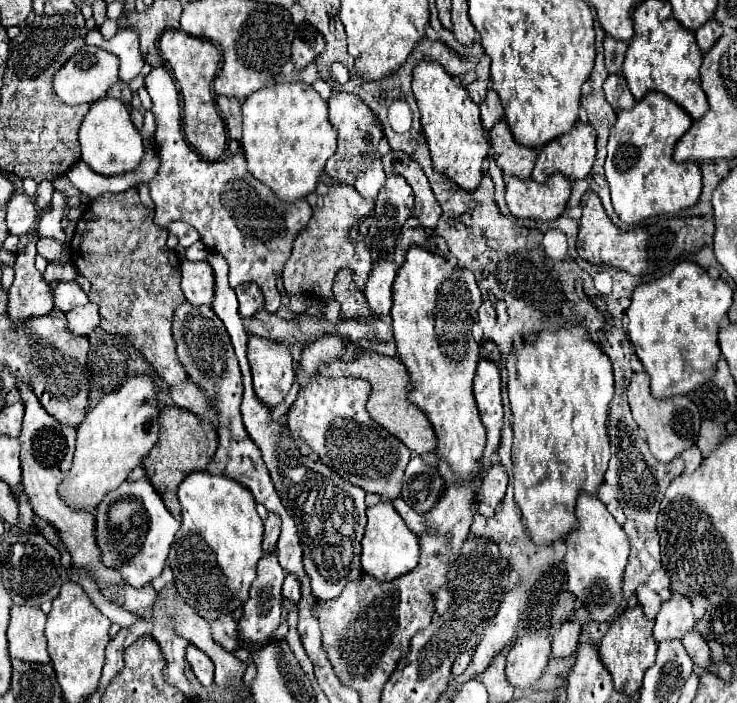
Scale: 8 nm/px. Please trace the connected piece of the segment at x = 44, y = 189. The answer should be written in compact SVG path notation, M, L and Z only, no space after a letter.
M40 182L40 184L38 184L38 190L36 190L36 196L34 196L34 200L36 200L36 204L38 204L42 210L46 210L46 208L50 206L52 192L54 192L54 186L52 186L52 182Z

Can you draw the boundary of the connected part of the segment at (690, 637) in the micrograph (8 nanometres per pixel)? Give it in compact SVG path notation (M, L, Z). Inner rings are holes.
M690 630L688 634L684 634L682 644L684 644L688 656L692 658L692 662L694 662L696 666L702 666L704 670L708 670L708 668L712 666L712 660L710 660L710 648L708 648L706 640L704 640L696 630Z

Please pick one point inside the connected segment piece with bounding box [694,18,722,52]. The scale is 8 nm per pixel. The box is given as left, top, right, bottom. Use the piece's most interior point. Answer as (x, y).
(711, 31)

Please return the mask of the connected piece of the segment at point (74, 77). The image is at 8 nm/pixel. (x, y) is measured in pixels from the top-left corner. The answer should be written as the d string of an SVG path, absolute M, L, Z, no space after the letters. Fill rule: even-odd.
M84 46L80 52L70 56L60 66L60 70L56 70L54 80L52 80L52 90L62 102L66 102L70 106L84 104L84 102L92 104L98 98L104 98L106 90L114 82L118 82L118 60L114 58L114 54L110 54L98 46Z

